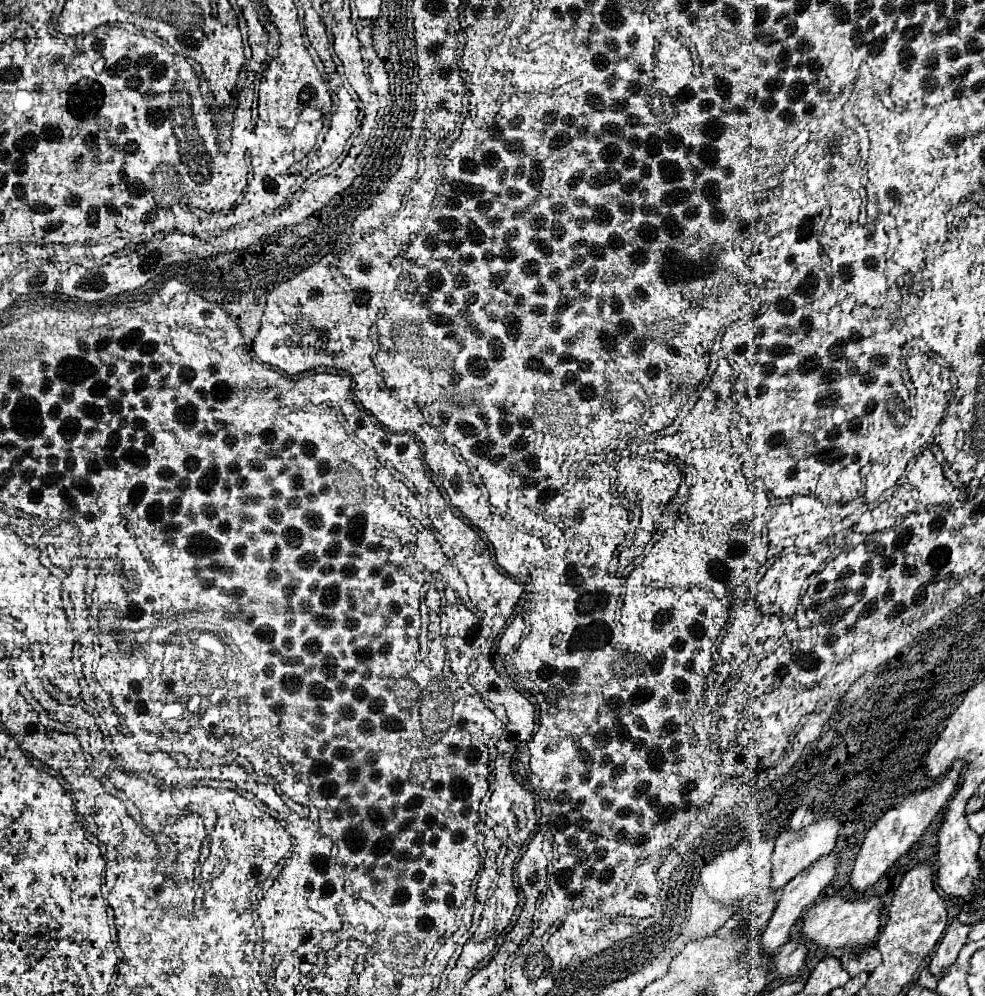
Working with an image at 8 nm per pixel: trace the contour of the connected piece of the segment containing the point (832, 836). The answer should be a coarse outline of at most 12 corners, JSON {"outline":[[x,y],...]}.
{"outline":[[835,816],[779,834],[773,886],[781,890],[835,848]]}

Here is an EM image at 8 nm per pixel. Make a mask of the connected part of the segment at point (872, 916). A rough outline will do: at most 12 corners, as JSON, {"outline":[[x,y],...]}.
{"outline":[[831,896],[807,910],[803,938],[837,956],[881,928],[883,904]]}

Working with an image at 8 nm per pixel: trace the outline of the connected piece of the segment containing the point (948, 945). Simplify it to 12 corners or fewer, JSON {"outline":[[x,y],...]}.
{"outline":[[957,918],[931,958],[931,972],[941,978],[963,948],[969,926]]}

